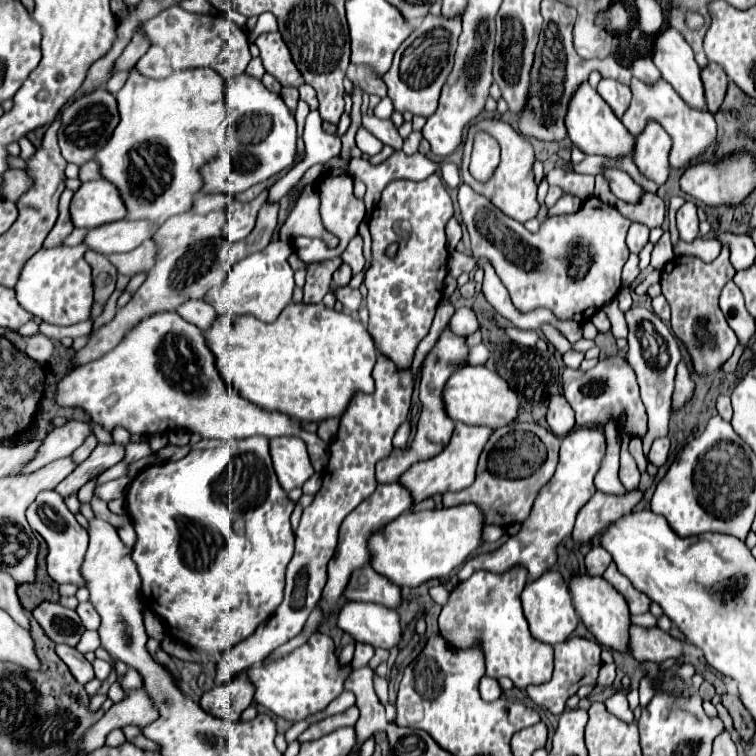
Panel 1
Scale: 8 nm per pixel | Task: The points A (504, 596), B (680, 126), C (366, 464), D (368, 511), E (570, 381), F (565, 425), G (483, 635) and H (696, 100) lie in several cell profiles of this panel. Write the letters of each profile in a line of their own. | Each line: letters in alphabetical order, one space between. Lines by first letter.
A G
B
C
D
E
F
H

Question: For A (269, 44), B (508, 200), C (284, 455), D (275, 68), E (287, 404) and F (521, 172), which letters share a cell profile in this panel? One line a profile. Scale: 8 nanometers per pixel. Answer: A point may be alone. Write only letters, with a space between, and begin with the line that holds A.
A D
B F
C
E

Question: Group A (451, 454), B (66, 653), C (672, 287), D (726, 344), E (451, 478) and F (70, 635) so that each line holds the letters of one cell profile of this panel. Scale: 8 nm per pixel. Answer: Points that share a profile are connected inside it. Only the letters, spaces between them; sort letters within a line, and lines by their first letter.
A E
B
C D
F

